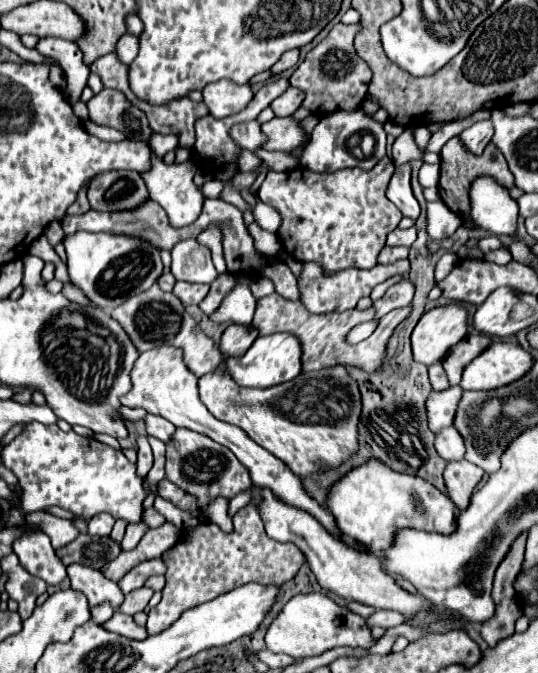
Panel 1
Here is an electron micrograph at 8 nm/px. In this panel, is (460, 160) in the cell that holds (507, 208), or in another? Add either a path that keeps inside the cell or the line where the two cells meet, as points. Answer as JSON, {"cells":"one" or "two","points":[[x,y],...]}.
{"cells":"two","points":[[463,221],[468,216],[471,185],[478,176],[493,176],[498,182],[501,182],[509,189]]}

